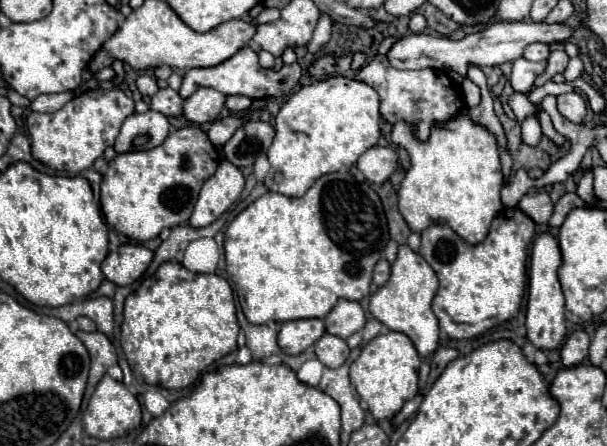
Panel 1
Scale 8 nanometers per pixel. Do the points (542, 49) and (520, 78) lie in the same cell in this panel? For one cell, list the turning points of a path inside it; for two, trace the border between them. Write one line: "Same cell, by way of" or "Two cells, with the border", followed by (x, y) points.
Two cells, with the border (522, 57), (524, 57), (526, 60), (531, 60), (532, 62), (543, 62), (544, 60), (548, 59)

